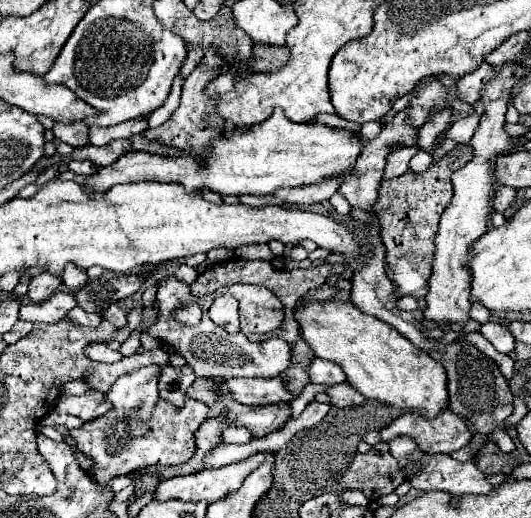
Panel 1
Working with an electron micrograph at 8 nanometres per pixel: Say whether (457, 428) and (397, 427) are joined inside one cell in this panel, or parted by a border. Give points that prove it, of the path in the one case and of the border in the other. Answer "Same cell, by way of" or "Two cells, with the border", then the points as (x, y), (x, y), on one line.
Same cell, by way of (429, 433)

